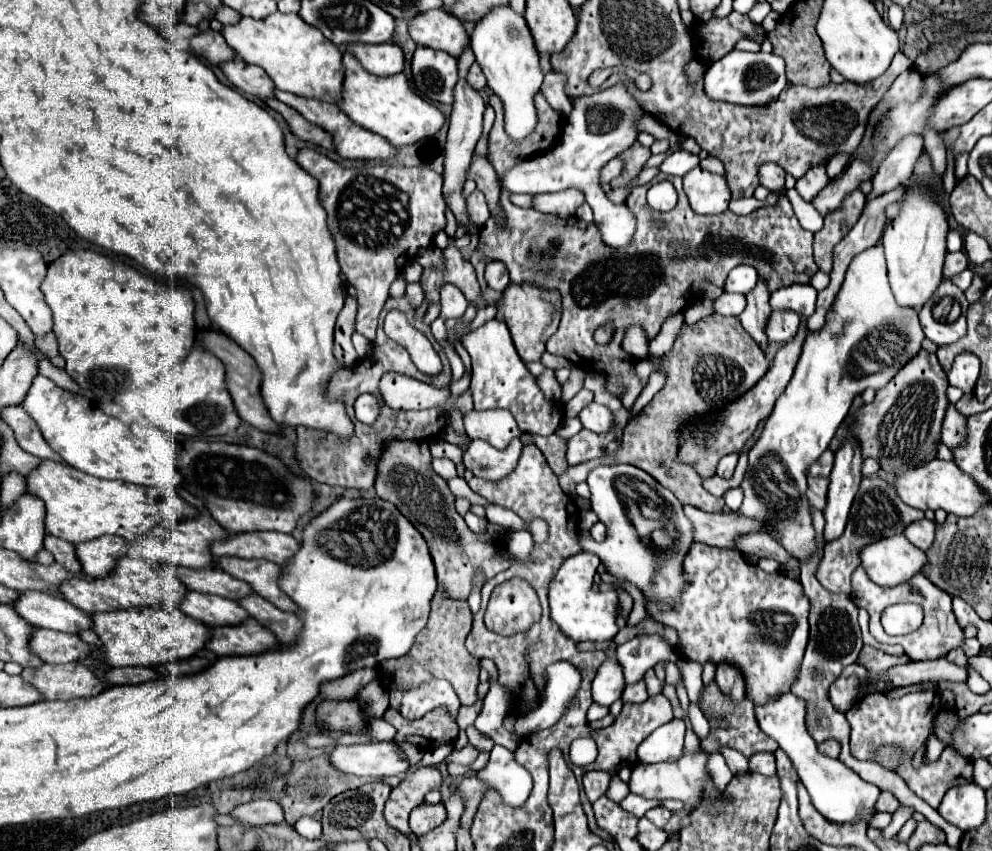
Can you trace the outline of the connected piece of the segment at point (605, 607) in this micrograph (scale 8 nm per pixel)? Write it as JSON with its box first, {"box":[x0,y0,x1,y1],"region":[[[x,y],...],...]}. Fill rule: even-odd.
{"box":[548,552,618,642],"region":[[[578,552],[562,562],[554,578],[550,580],[548,598],[550,598],[550,618],[558,628],[572,640],[590,640],[590,642],[606,642],[612,640],[618,632],[616,626],[616,592],[592,592],[592,582],[600,558],[590,552]]]}

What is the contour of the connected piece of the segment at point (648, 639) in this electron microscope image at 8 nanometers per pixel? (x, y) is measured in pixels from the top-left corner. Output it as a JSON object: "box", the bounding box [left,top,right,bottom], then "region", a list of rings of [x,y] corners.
{"box":[616,634,678,684],"region":[[[658,634],[632,638],[630,642],[616,648],[616,660],[622,666],[626,684],[640,682],[656,662],[660,660],[672,660],[676,662],[678,654],[672,652],[672,646],[664,642]]]}

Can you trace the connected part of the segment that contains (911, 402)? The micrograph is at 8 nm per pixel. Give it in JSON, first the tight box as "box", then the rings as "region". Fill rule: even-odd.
{"box":[854,350,950,474],"region":[[[920,350],[884,388],[876,392],[874,402],[866,404],[866,408],[856,414],[854,436],[862,444],[864,458],[876,458],[882,470],[890,474],[906,472],[914,464],[932,460],[940,440],[942,418],[950,404],[946,398],[946,388],[946,372],[942,370],[936,354]]]}

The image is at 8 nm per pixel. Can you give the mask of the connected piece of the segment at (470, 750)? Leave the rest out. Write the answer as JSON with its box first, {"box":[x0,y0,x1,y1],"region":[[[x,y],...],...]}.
{"box":[446,742,478,764],"region":[[[468,742],[464,748],[460,748],[460,750],[456,750],[456,752],[452,752],[448,758],[446,758],[446,762],[460,762],[460,764],[472,764],[476,758],[478,758],[478,750]]]}

